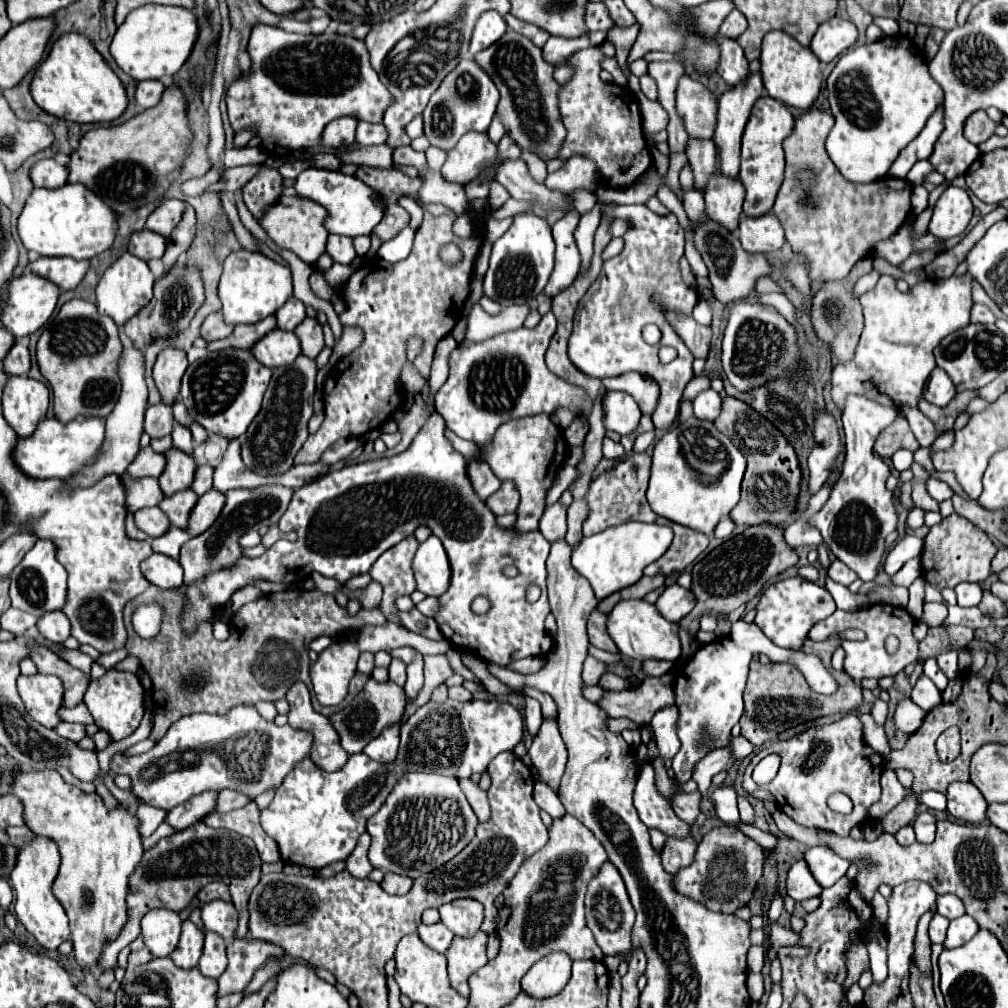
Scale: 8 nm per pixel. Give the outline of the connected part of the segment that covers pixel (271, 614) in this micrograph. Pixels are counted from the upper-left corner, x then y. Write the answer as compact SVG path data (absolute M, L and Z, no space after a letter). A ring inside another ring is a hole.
M149 586L143 594L133 598L125 606L125 626L127 626L127 652L129 656L139 658L143 670L149 674L149 680L153 684L153 702L155 702L155 714L153 714L153 730L151 730L151 740L159 742L169 726L177 722L181 716L193 714L193 712L209 712L209 714L225 714L229 708L239 706L239 704L257 704L259 700L279 700L285 698L287 690L295 682L305 682L311 690L311 680L309 680L309 642L317 636L337 636L339 632L347 628L357 628L357 616L351 616L347 608L339 606L335 602L335 596L323 594L321 590L302 590L298 587L290 587L283 592L275 594L265 594L259 600L253 600L245 606L239 608L239 612L233 616L231 626L237 632L237 636L229 636L225 642L219 642L213 638L213 626L209 622L201 622L195 632L185 632L181 628L181 618L183 618L183 606L187 596L185 596L185 586L175 588L175 590L159 590L155 586ZM143 602L159 602L165 608L165 618L161 632L151 638L143 640L135 634L131 626L131 614L137 604Z

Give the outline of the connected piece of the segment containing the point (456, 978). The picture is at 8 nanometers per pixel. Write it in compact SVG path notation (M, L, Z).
M477 932L471 938L459 938L459 936L453 938L447 950L449 980L451 980L451 986L461 996L469 996L469 984L467 984L469 976L487 962L485 948L487 948L485 932Z

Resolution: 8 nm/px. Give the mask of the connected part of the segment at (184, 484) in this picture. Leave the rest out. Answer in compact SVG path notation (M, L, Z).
M171 448L167 452L163 452L167 464L163 474L159 476L159 484L165 496L171 496L179 490L185 490L191 486L193 482L193 474L195 474L195 462L189 454L185 454L183 450Z

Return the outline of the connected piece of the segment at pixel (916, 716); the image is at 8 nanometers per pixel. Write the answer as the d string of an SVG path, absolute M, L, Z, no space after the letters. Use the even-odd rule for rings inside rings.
M911 699L901 700L895 704L893 712L893 724L897 730L917 730L925 718L925 712L921 710Z

